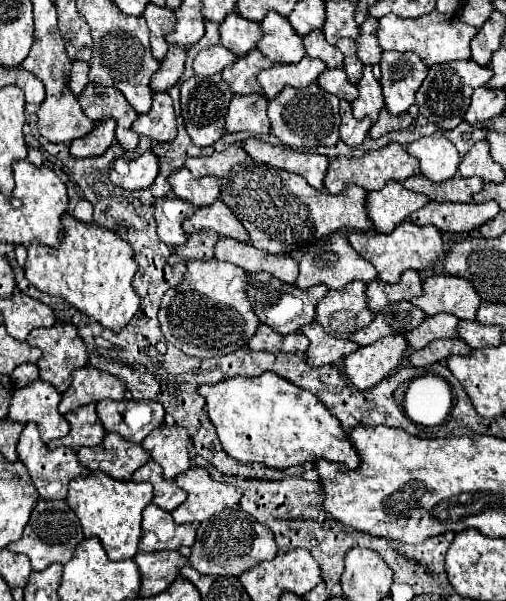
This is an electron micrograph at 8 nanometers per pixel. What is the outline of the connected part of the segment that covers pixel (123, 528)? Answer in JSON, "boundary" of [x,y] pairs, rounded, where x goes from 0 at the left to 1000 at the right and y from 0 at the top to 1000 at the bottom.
{"boundary":[[[188,782],[168,795],[144,795],[136,802],[132,839],[152,855],[168,895],[192,892],[219,932],[251,932],[271,922],[279,895],[279,852],[302,832],[302,812],[294,802],[239,802],[215,789]]]}

